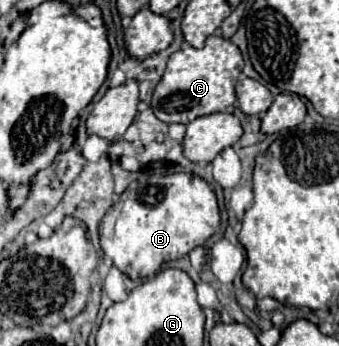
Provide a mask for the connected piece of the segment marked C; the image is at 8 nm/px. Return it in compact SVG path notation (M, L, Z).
M211 35L205 41L203 49L195 49L191 45L183 45L177 53L173 53L167 61L167 69L153 89L151 109L157 119L163 123L191 123L197 117L221 113L235 103L235 83L243 69L243 57L237 45L231 41Z

